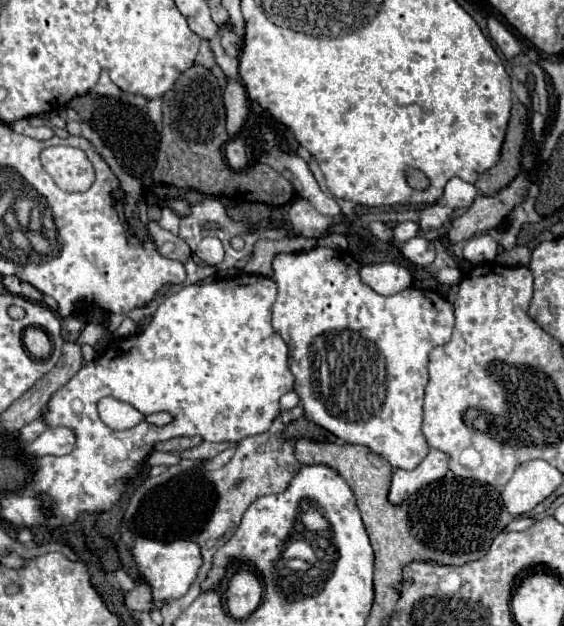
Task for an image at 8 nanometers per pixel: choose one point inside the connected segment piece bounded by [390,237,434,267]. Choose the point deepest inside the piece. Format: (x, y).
(418, 250)

